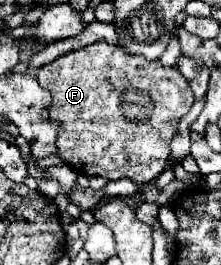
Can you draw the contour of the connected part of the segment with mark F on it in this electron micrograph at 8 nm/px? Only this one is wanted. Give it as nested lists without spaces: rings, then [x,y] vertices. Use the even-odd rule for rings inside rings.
[[[106,41],[40,67],[38,83],[52,93],[52,119],[62,123],[58,149],[66,163],[80,175],[100,175],[108,181],[126,177],[136,185],[154,181],[166,169],[176,125],[194,103],[180,71],[128,55]]]

